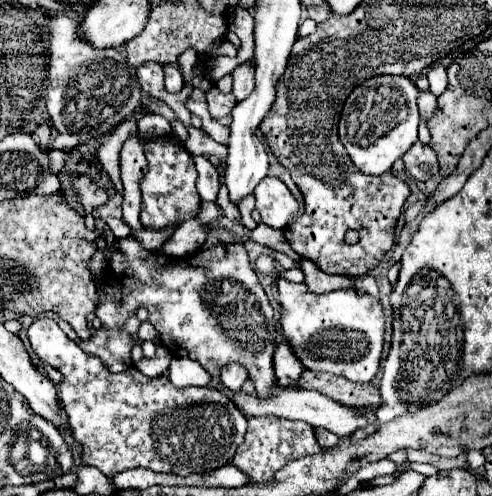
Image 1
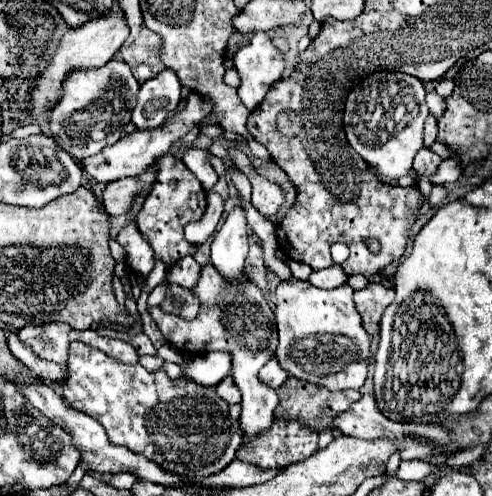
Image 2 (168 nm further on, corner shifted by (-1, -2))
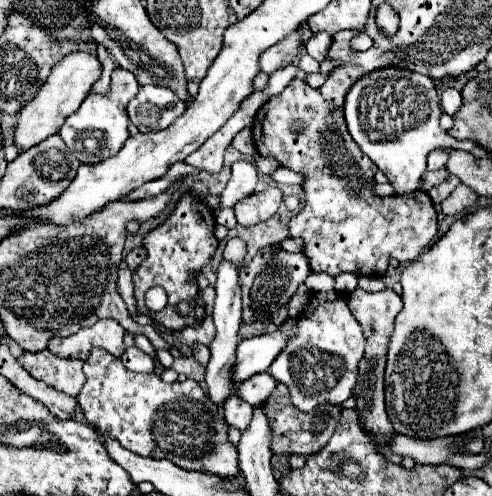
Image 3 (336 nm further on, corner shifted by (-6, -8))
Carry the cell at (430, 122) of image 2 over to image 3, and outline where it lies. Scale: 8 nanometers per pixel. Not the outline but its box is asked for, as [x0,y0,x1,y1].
[427,150,447,170]

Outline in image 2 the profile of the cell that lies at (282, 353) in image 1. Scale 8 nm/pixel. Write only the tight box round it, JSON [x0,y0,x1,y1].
[260,358,288,388]

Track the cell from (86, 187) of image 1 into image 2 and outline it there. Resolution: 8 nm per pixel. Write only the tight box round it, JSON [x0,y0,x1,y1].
[102,178,142,216]

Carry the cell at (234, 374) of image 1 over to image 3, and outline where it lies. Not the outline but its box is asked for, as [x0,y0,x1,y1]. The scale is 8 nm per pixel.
[223,394,253,432]

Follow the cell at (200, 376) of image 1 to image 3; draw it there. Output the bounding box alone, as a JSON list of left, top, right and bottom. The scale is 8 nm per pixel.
[233,318,297,384]

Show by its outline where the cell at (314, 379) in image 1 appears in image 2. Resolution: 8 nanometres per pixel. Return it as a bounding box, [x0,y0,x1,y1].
[274,376,362,432]

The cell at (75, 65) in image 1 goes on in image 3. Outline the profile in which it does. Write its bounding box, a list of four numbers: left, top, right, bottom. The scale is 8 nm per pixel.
[59,66,139,164]

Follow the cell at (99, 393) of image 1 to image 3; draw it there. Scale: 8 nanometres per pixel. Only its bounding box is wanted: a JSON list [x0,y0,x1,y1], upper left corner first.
[77,348,239,476]

